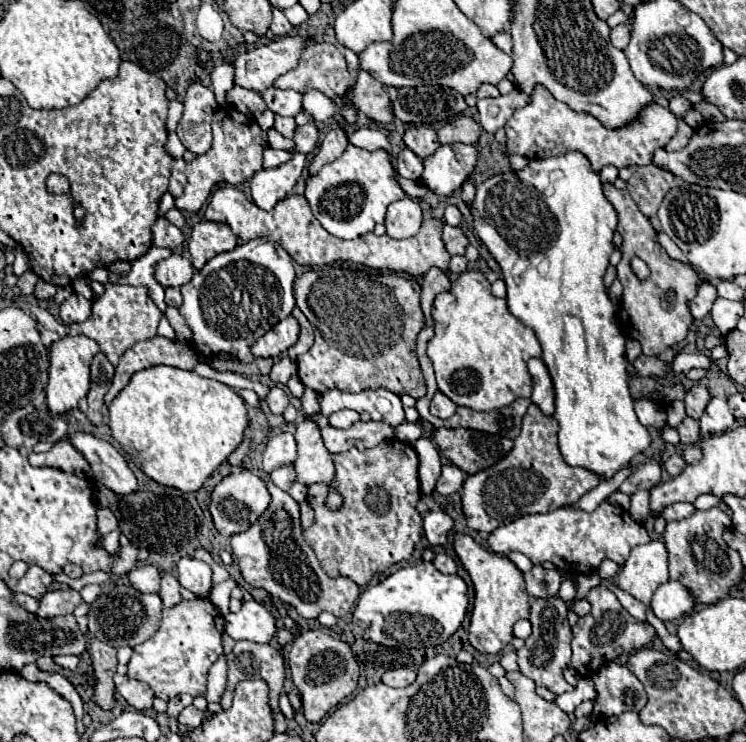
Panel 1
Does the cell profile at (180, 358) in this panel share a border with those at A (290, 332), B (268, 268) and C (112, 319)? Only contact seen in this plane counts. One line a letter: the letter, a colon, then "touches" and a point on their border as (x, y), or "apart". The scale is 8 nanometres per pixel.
A: apart
B: touches (194, 350)
C: touches (133, 345)

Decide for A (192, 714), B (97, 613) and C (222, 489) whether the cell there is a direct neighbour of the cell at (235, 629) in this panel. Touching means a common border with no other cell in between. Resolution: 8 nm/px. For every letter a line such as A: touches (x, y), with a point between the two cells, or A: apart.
A: apart
B: apart
C: apart

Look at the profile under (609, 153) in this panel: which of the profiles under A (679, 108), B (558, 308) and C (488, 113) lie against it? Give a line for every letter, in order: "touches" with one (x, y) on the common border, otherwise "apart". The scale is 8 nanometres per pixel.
A: touches (672, 113)
B: touches (567, 153)
C: touches (516, 110)

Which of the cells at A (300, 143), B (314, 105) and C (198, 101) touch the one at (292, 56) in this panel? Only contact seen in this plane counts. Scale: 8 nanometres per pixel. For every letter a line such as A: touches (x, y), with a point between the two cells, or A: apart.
A: apart
B: apart
C: apart

